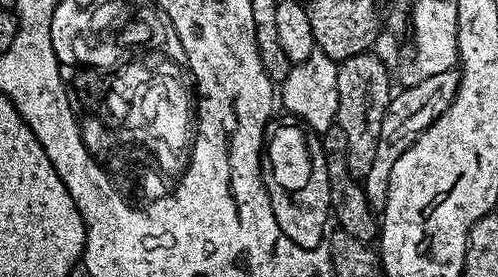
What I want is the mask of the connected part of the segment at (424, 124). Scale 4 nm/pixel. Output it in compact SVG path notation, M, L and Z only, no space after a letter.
M452 69L445 73L433 73L433 77L425 77L425 81L412 87L403 87L392 94L391 103L381 121L376 157L369 173L361 180L372 211L381 213L385 209L389 197L389 173L393 173L397 157L401 157L401 153L405 153L405 149L409 149L409 145L413 145L417 137L421 137L421 133L425 133L425 129L429 129L429 125L433 125L433 121L437 121L445 109L449 109L458 88L459 72Z

